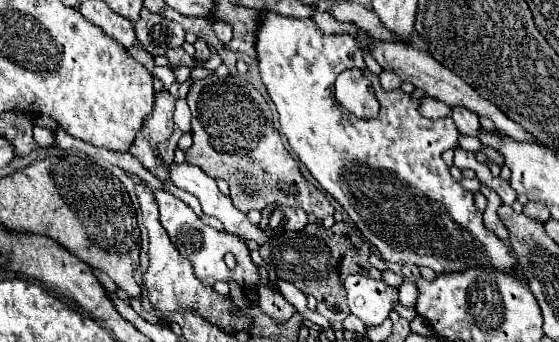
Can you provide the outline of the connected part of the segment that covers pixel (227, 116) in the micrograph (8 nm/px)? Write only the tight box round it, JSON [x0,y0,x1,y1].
[185,77,333,219]

